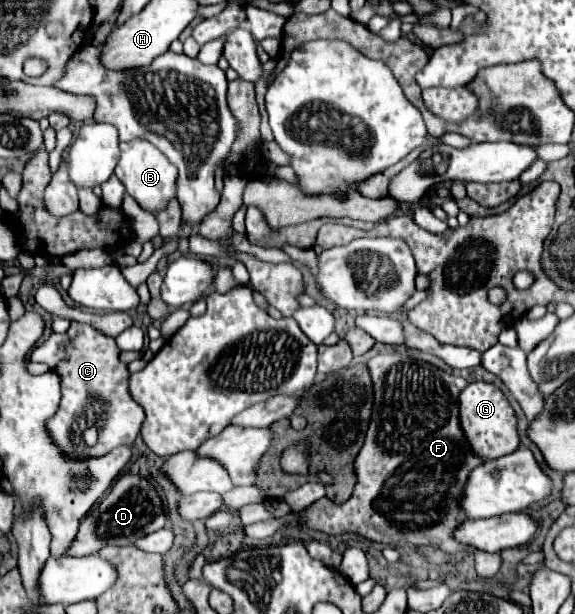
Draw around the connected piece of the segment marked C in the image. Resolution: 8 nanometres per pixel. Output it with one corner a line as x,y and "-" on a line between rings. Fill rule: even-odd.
71,322
69,330
65,334
51,334
49,340
45,340
41,346
37,346
31,352
33,362
43,362
49,366
51,372
59,374
61,378
61,402
59,410
47,420
47,430
51,438
55,438
55,444
63,448
63,454
69,458
97,458
103,454
109,454
117,446
133,446
135,438
139,434
139,428
145,420
143,408
131,398
129,394
129,370
127,364
119,358
119,348
113,336
107,336
93,328
91,324
83,322
-
99,396
107,406
103,408
101,422
97,424
99,440
93,448
87,446
73,446
71,434
77,432
79,416
85,414
87,402

